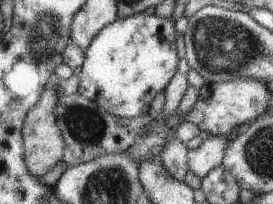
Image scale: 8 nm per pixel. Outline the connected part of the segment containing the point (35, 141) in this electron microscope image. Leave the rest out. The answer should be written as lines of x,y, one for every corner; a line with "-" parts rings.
51,87
42,93
40,100
35,103
24,119
23,145
24,162
33,177
42,180
43,175
50,169
53,169
59,161
63,159
66,151
65,138
62,136
62,130
59,129
57,118
54,114
55,104
58,103
58,93

